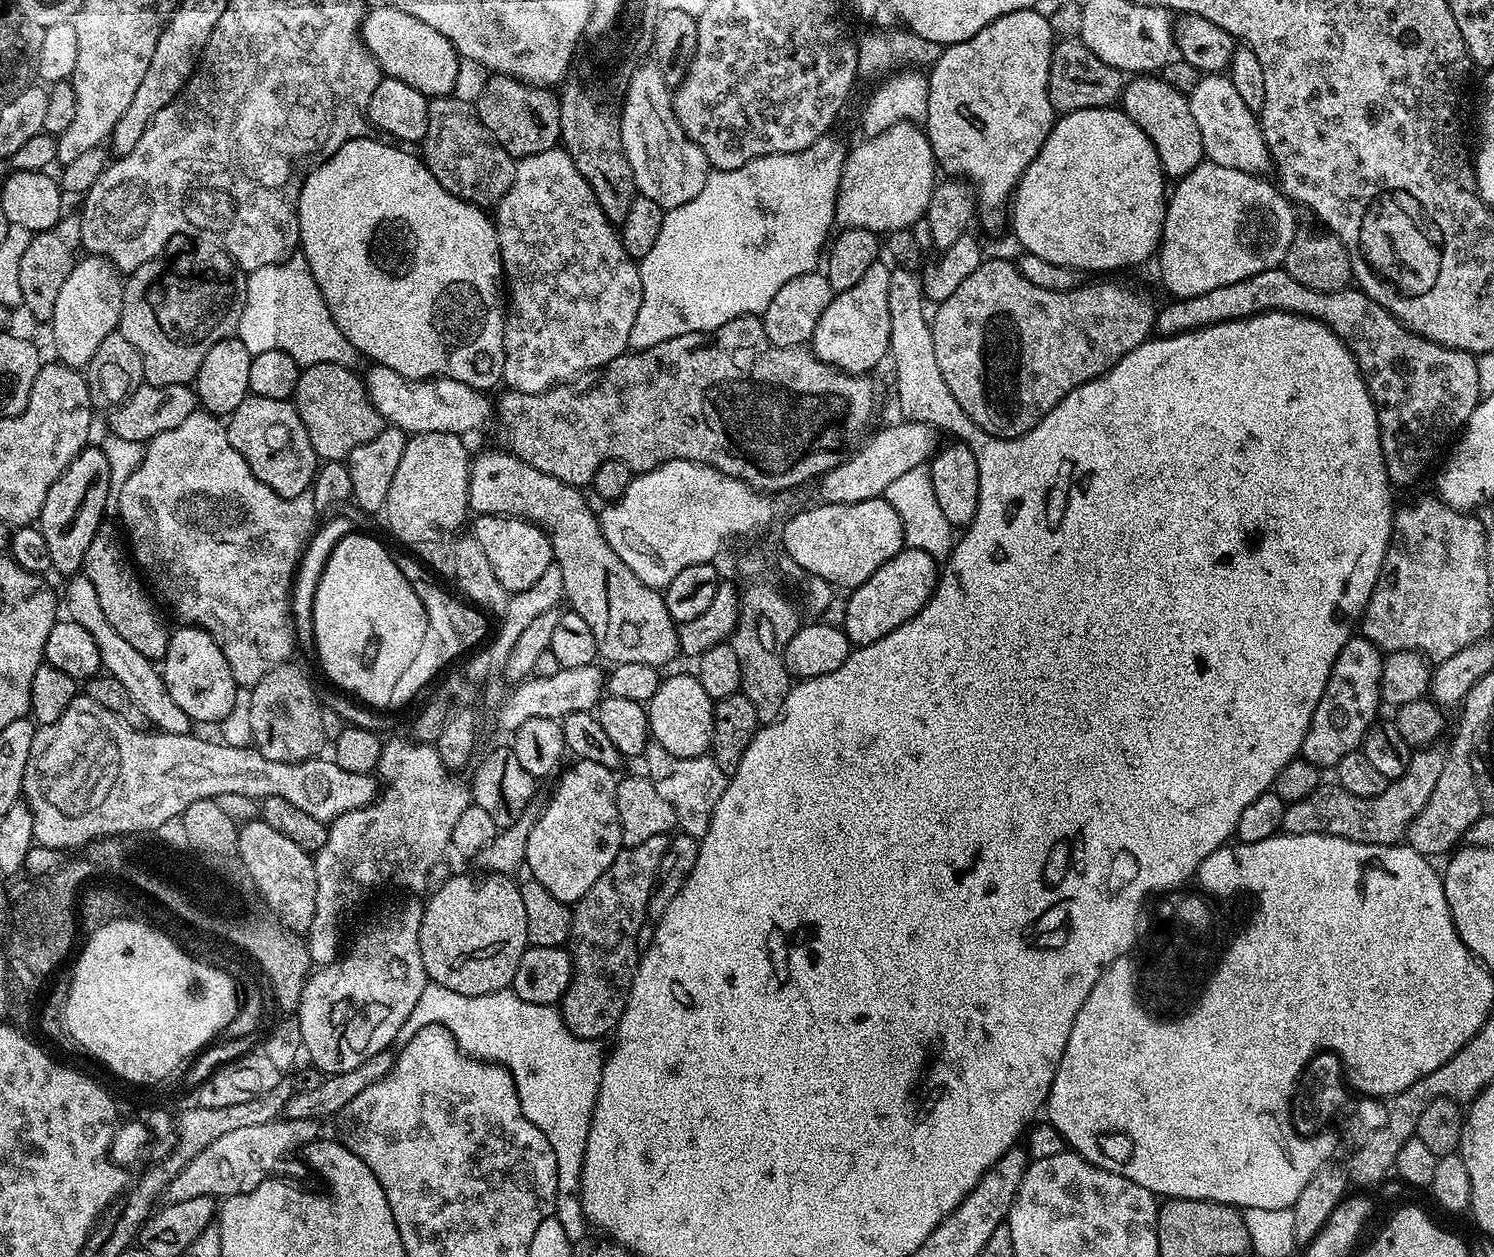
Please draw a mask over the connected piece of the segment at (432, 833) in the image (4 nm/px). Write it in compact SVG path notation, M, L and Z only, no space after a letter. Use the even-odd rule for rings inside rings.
M415 738L409 740L392 740L384 744L384 749L380 755L380 761L376 767L379 783L382 785L382 791L379 793L378 799L366 805L365 808L358 810L350 810L346 814L342 814L337 820L328 824L328 837L326 838L326 846L322 846L322 850L314 853L314 863L316 866L316 901L314 902L314 922L308 927L306 939L308 944L309 956L313 965L323 966L332 964L341 955L342 944L340 948L340 923L344 920L344 915L355 906L360 900L360 888L401 888L404 892L412 892L408 894L420 894L424 887L428 884L428 875L436 868L436 863L444 856L444 851L449 851L452 835L454 834L454 822L458 822L458 818L462 818L462 810L466 810L470 803L470 788L467 783L459 784L459 779L453 778L448 767L442 762L442 758L438 754L438 750L431 743L421 742Z

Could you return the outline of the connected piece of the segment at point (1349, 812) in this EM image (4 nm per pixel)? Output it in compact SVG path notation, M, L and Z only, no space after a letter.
M1440 746L1415 749L1408 757L1408 769L1397 780L1390 780L1386 790L1374 794L1374 798L1358 798L1358 794L1350 794L1350 790L1335 782L1321 783L1314 794L1288 805L1286 814L1282 814L1282 829L1289 836L1322 834L1363 844L1401 843L1408 835L1410 822L1414 822L1426 802L1430 802L1434 785L1442 778L1445 759L1445 749L1443 752Z

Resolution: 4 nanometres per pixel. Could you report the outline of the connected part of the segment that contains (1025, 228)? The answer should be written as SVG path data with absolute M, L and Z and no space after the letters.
M1119 107L1091 108L1090 110L1078 110L1077 112L1063 113L1053 123L1052 132L1046 138L1042 150L1030 162L1030 166L1022 174L1022 178L1016 183L1016 191L1010 200L1010 232L1017 236L1025 252L1034 254L1038 258L1046 258L1046 262L1054 262L1054 266L1066 266L1075 268L1081 274L1087 272L1112 272L1115 268L1132 268L1143 260L1148 260L1157 255L1162 230L1164 229L1164 215L1168 209L1166 203L1166 177L1164 168L1160 165L1160 156L1156 148L1146 138L1146 134L1128 117Z

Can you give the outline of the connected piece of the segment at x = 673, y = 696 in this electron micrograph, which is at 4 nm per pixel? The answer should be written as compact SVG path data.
M695 675L661 679L654 698L646 705L651 739L670 750L674 758L698 758L705 755L712 746L713 703L706 690L702 690L702 682L698 682Z

